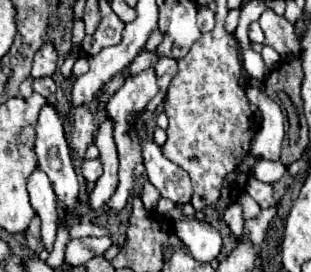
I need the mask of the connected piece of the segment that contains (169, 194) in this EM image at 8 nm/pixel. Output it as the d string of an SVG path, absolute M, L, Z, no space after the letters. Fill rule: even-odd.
M142 127L138 129L138 135L140 135L140 143L142 143L142 157L144 157L144 167L146 167L148 179L160 191L160 197L170 199L180 205L190 203L192 181L188 179L188 173L184 169L176 167L172 161L168 161L156 143L148 143L146 131Z

